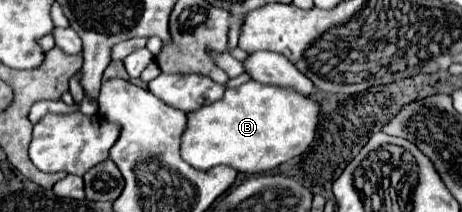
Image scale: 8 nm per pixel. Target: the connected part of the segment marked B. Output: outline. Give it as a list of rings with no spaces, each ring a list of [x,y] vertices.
[[[250,80],[238,88],[226,88],[220,100],[188,112],[180,154],[196,170],[210,170],[224,164],[242,174],[270,172],[282,162],[300,156],[310,146],[318,112],[318,102],[308,96]]]

